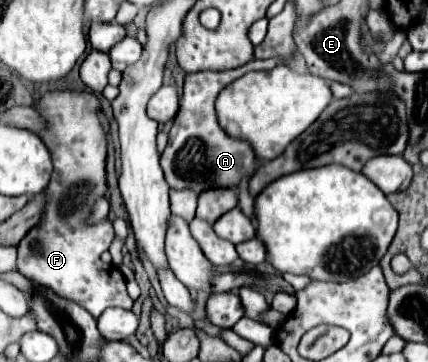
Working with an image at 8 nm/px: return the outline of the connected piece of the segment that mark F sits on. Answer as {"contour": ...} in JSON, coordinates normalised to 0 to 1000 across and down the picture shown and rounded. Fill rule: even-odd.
{"contour":[[[112,251],[79,285],[79,301],[107,329],[107,362],[89,373],[121,428],[126,478],[103,528],[107,583],[93,616],[75,627],[42,677],[42,749],[75,782],[117,793],[131,815],[201,848],[220,881],[252,848],[308,854],[313,831],[294,804],[285,749],[234,715],[266,660],[262,610],[206,616],[220,561],[252,533],[252,390],[229,329],[234,279],[206,251]]]}

